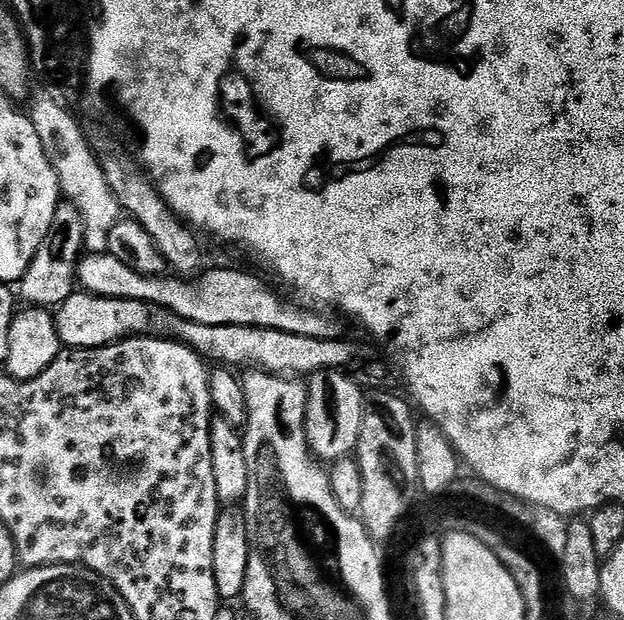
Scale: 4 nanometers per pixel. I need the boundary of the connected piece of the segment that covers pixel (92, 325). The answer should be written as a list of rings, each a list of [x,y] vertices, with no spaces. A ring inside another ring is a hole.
[[[86,291],[73,292],[66,302],[55,309],[56,329],[61,345],[65,349],[105,348],[107,344],[116,344],[120,340],[128,340],[132,336],[146,336],[152,328],[153,305],[145,304],[143,300],[123,300],[122,298],[102,298],[91,296]]]

